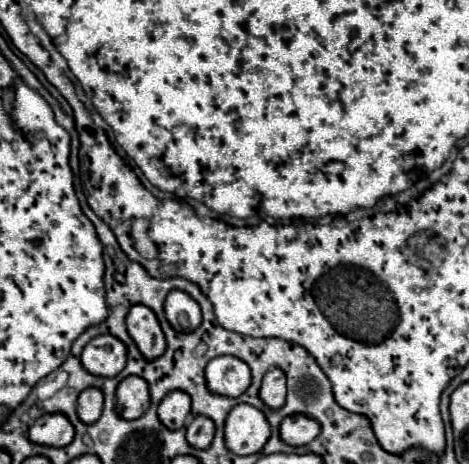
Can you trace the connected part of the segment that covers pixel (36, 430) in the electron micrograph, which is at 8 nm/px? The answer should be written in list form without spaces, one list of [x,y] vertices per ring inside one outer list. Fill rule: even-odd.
[[[51,414],[41,416],[35,420],[35,424],[29,428],[29,440],[43,446],[63,448],[73,440],[75,430],[71,428],[71,422],[63,414]]]

